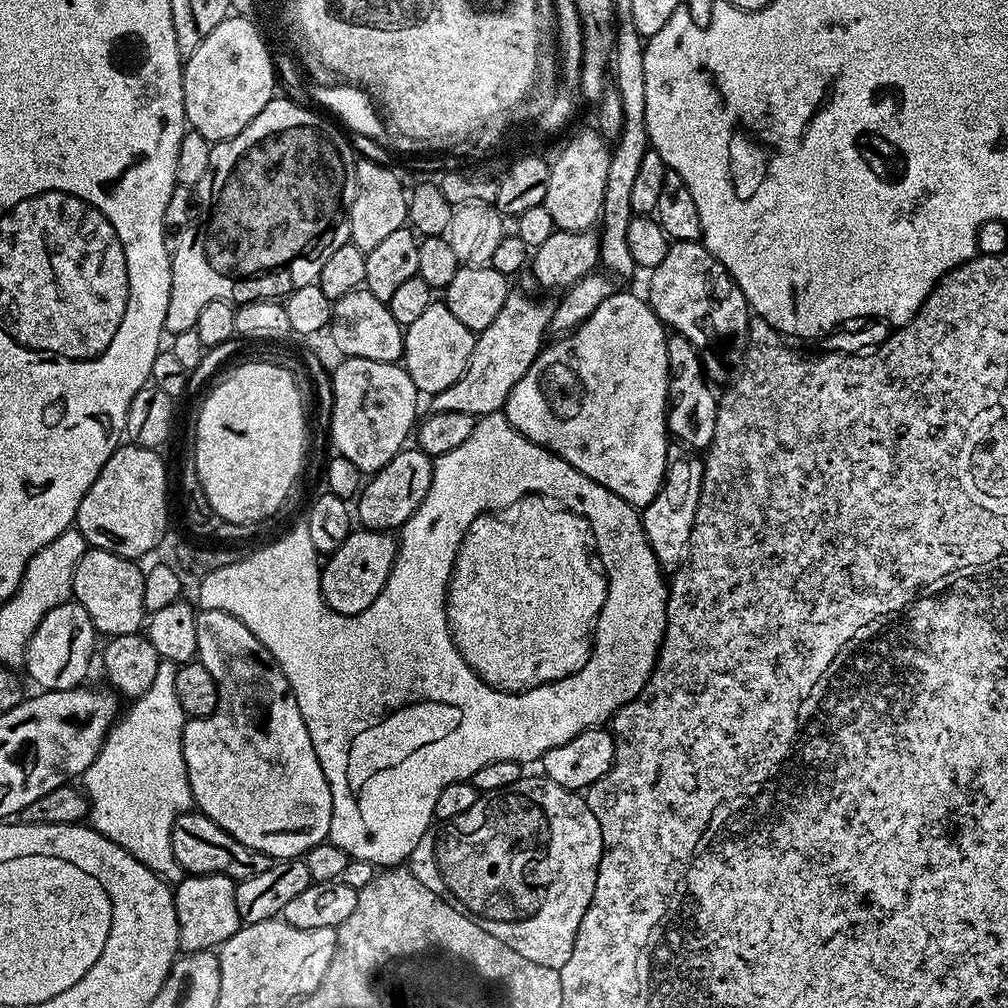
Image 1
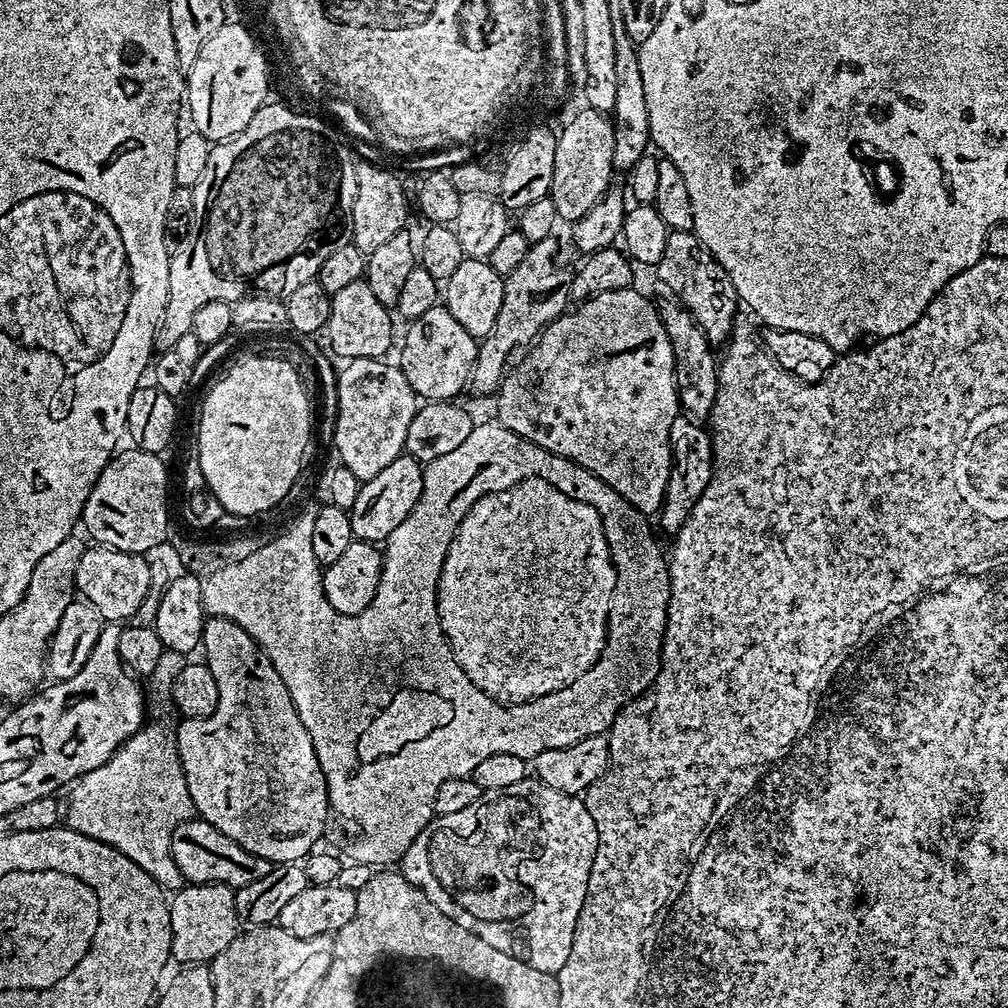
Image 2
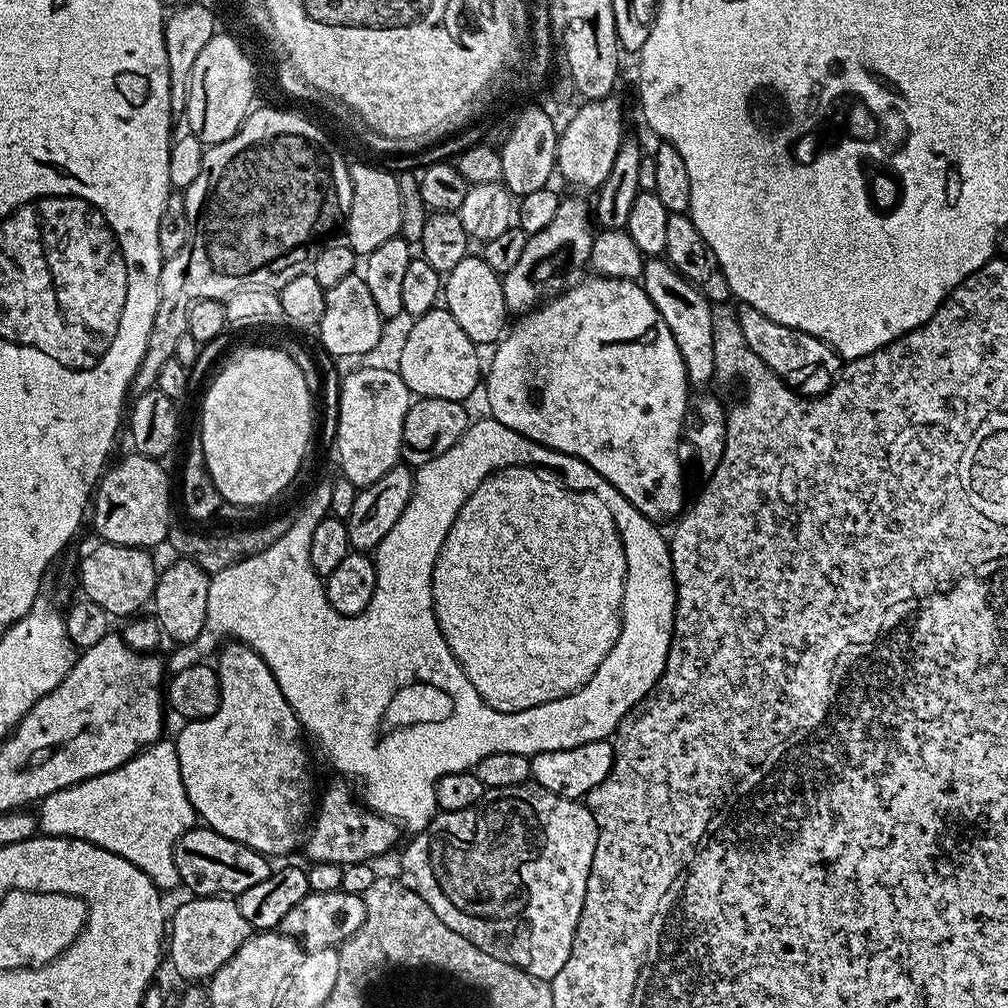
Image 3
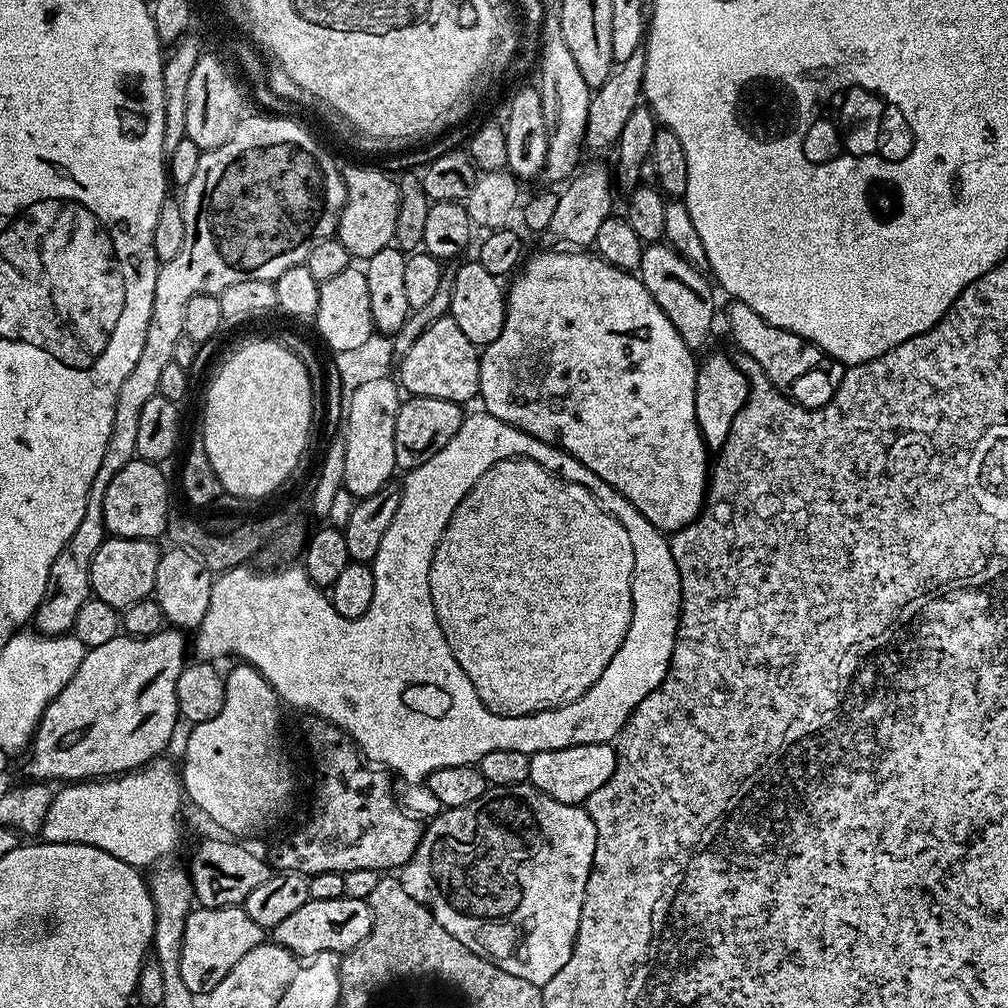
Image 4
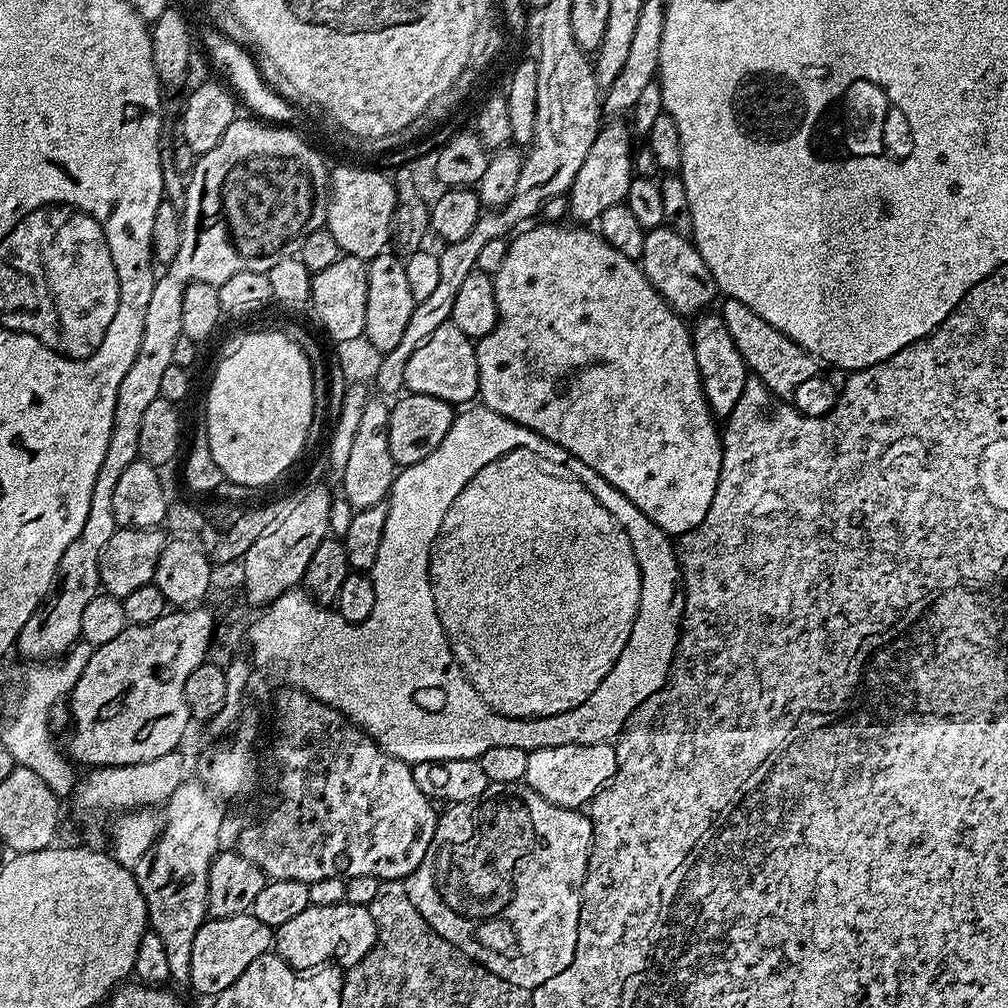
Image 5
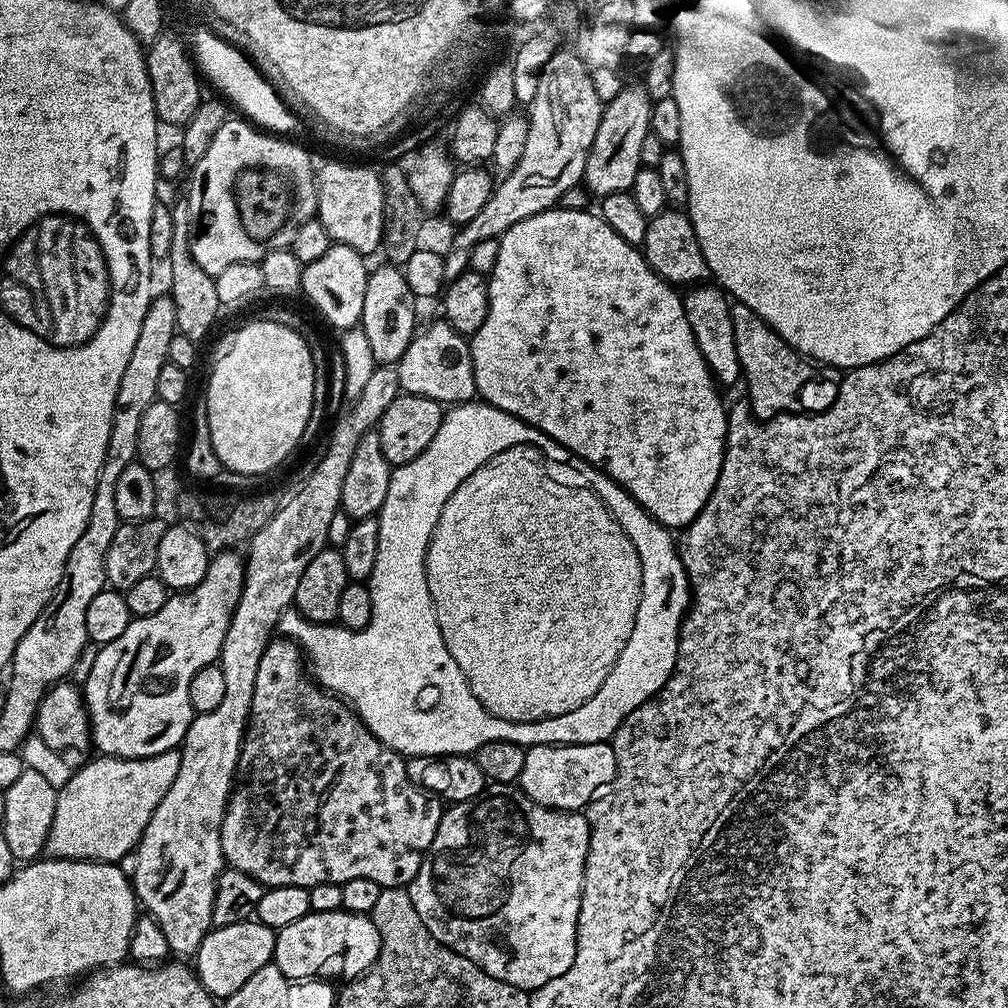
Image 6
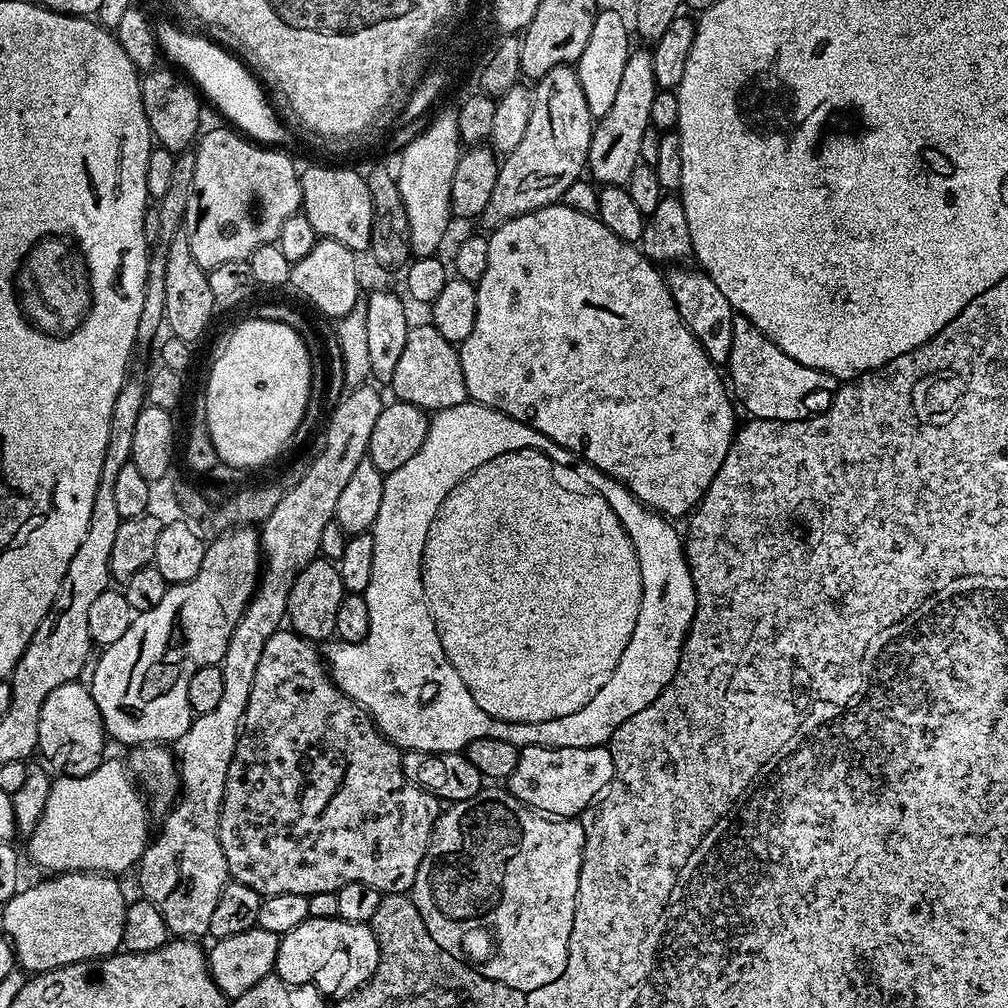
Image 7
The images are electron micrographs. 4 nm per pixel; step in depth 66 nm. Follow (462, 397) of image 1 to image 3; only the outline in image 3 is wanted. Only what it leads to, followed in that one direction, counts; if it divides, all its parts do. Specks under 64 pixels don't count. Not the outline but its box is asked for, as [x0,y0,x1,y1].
[502,195,594,314]

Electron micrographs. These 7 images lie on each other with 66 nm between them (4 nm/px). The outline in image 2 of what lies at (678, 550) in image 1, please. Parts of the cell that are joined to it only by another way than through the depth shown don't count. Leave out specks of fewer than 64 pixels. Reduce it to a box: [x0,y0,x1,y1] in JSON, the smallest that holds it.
[658,414,712,534]

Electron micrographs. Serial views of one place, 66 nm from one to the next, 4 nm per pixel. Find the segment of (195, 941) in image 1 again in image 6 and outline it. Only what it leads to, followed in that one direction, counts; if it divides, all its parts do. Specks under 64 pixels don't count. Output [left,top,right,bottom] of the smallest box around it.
[196,918,276,1002]

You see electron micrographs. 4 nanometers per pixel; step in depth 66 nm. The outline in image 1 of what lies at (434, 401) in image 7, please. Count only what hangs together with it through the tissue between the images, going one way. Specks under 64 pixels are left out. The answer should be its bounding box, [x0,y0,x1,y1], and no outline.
[402,302,477,398]

